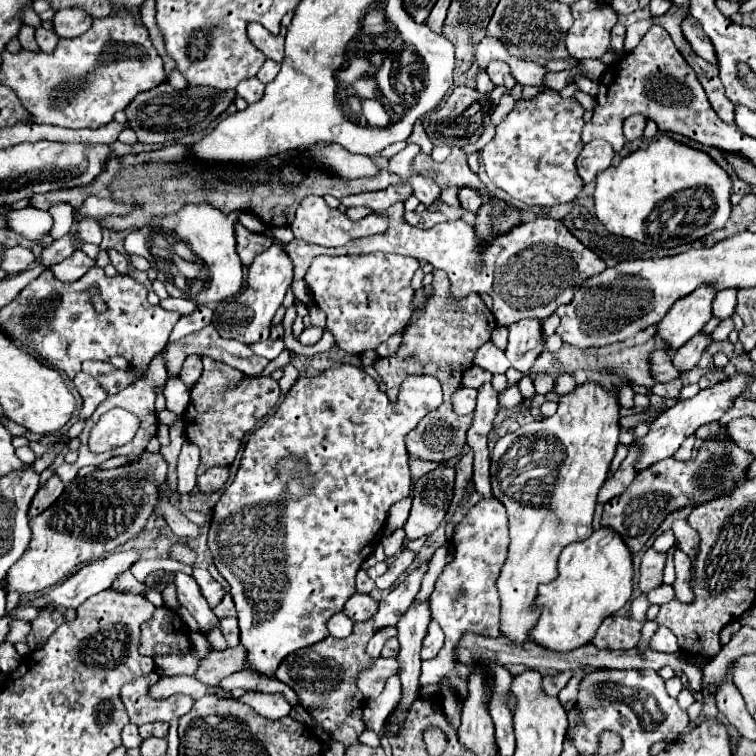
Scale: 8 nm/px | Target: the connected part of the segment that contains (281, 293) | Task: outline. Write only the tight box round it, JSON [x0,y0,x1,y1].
[212,242,292,344]

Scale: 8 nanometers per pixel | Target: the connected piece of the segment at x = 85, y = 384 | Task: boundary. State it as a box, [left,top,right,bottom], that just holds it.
[72,372,108,418]

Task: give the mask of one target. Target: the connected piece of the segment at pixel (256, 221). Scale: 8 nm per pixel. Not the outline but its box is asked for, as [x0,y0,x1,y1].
[237,212,266,233]

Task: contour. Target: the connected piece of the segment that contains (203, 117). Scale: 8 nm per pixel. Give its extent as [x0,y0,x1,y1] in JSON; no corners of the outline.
[126,82,236,144]

